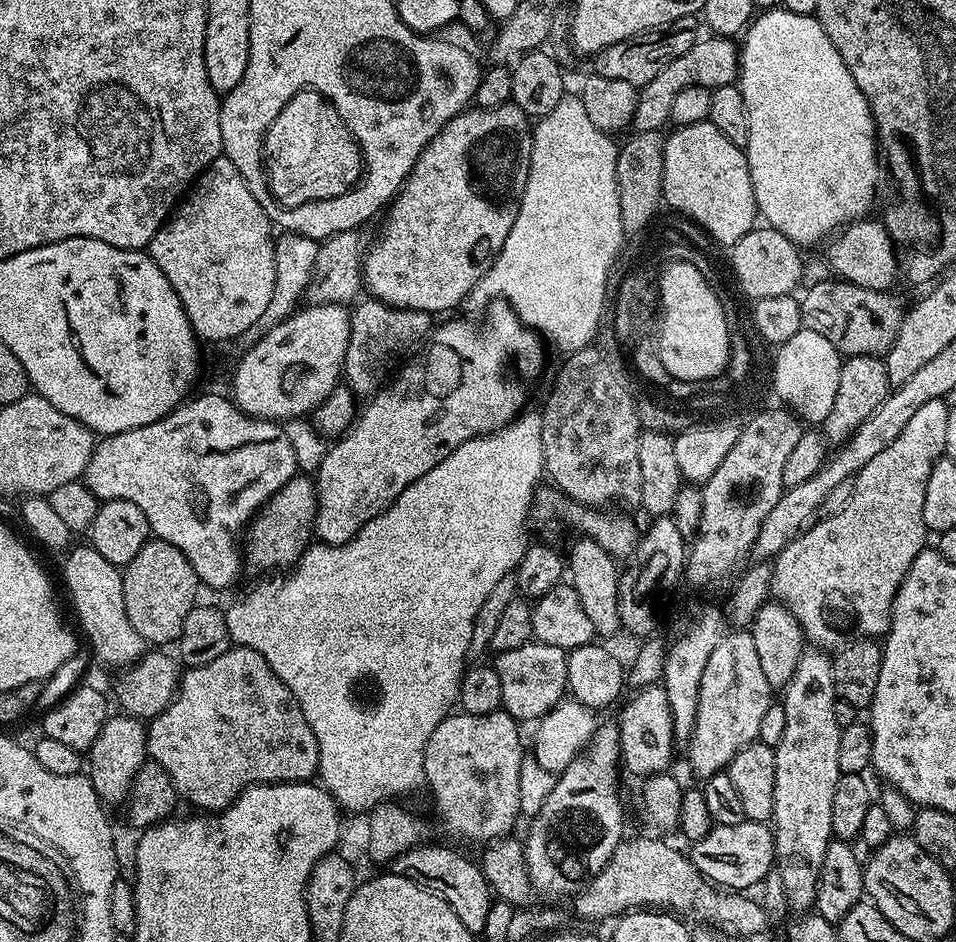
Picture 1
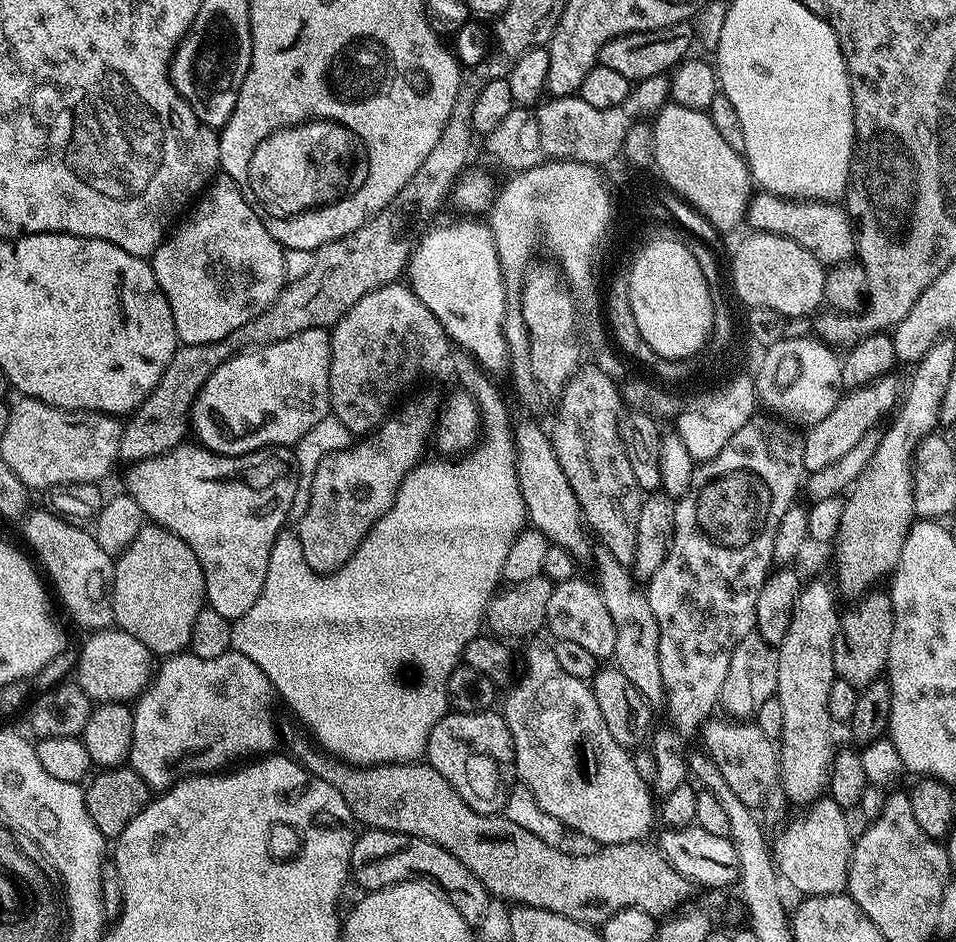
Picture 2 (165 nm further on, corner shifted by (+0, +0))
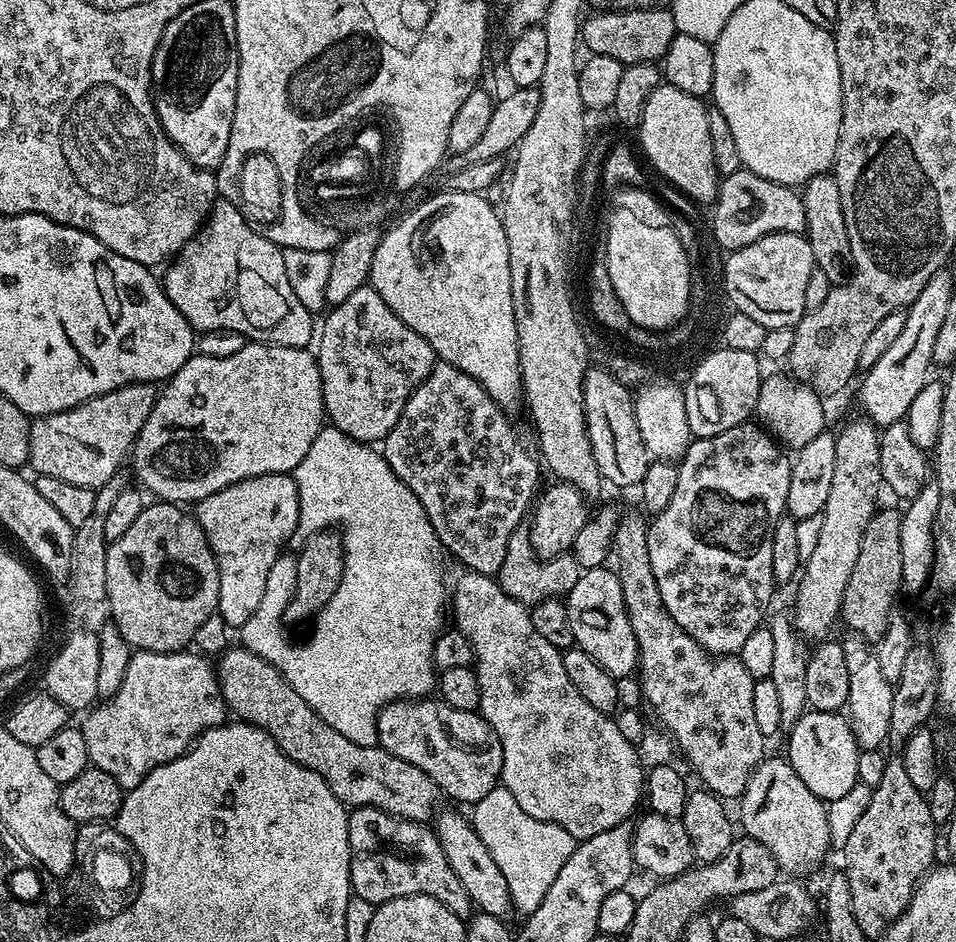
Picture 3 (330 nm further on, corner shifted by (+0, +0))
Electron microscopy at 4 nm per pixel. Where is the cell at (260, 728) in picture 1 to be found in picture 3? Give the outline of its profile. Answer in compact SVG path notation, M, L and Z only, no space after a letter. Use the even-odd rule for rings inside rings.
M136 650L126 666L122 686L83 717L79 730L86 738L89 765L104 770L127 790L138 786L150 770L187 752L206 730L225 723L228 715L215 667L203 655L192 650Z

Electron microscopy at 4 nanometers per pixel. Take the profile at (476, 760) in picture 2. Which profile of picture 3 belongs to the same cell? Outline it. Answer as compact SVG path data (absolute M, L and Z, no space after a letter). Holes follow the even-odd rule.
M439 698L393 700L378 713L376 738L394 758L426 770L441 793L460 804L475 806L501 783L502 742L479 711L454 710Z

